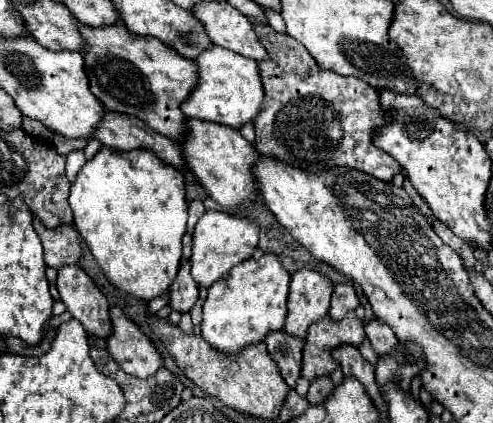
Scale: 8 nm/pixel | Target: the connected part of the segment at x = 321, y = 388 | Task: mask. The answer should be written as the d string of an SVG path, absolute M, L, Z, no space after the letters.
M317 377L315 381L311 381L311 387L307 391L307 401L311 405L319 405L329 393L331 393L333 381L329 377Z

